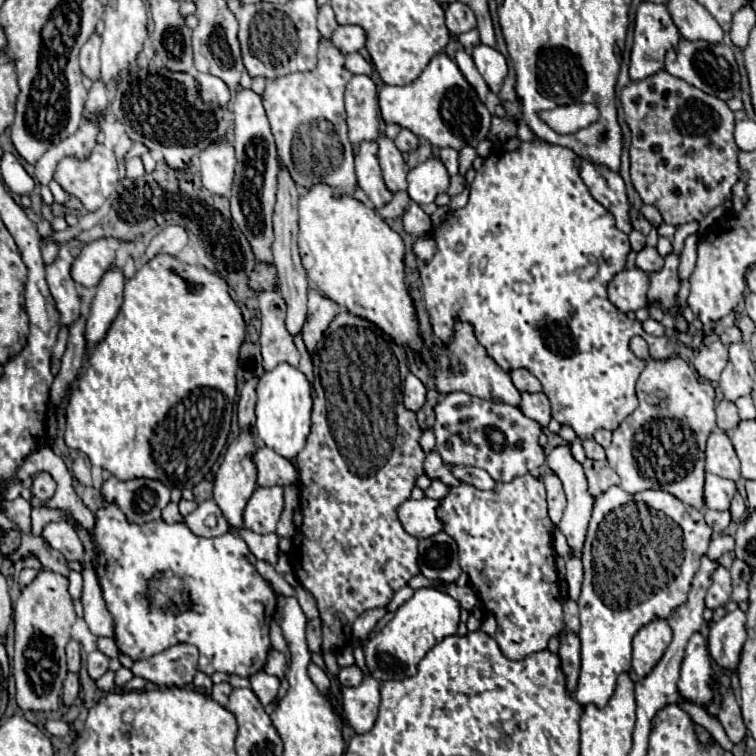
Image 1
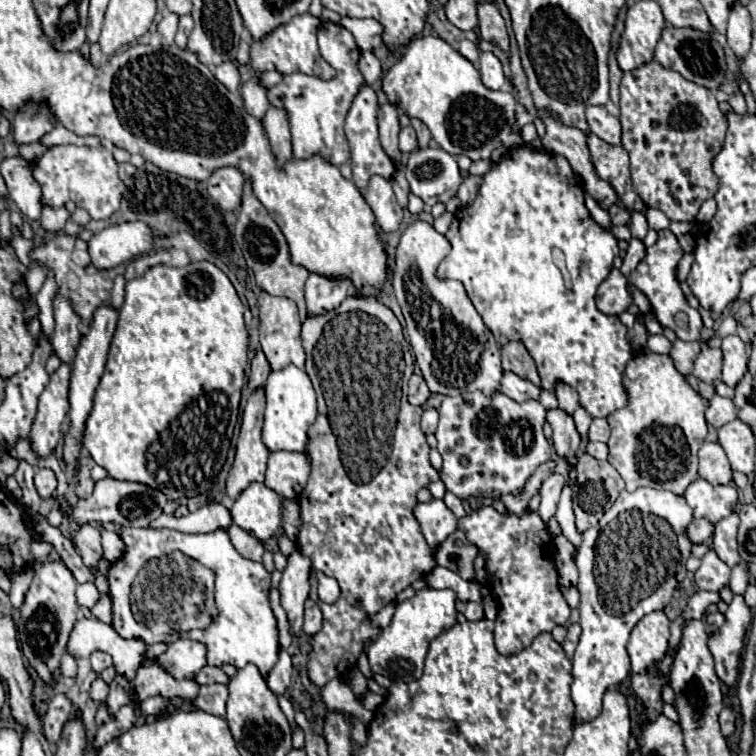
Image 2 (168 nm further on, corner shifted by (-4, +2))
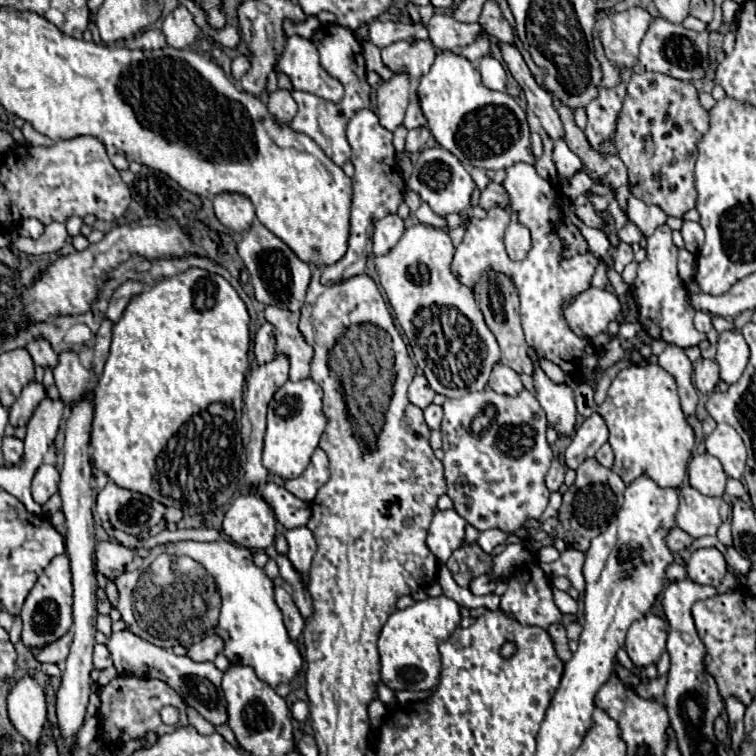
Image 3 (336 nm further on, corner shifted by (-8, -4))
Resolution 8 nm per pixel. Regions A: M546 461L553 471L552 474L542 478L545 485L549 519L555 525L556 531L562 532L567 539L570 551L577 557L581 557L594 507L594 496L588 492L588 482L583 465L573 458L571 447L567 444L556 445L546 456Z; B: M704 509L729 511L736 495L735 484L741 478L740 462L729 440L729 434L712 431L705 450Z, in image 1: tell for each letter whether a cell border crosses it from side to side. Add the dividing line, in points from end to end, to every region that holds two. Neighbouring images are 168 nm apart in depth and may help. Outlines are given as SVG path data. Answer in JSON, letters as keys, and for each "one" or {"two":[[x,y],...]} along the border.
{"A":{"two":[[553,473],[562,484],[565,497],[562,515],[555,525]]},"B":{"two":[[706,473],[714,473],[735,482]]}}

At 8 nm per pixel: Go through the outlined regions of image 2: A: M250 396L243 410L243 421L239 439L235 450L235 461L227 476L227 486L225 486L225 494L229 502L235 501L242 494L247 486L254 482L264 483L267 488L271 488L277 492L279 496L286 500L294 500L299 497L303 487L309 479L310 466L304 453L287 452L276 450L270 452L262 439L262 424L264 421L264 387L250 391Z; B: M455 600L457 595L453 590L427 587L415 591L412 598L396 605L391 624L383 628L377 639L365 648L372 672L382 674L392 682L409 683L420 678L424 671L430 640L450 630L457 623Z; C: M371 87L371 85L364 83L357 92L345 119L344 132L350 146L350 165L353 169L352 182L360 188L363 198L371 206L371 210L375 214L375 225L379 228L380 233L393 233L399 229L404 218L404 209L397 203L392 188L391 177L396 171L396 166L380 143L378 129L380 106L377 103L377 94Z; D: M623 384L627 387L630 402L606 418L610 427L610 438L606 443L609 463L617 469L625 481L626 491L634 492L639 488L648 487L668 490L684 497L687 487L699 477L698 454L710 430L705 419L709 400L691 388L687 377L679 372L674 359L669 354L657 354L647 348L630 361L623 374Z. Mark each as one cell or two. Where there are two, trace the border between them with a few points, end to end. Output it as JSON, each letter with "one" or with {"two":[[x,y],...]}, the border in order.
{"A":{"two":[[270,452],[267,456],[264,482]]},"B":"one","C":{"two":[[390,179],[375,173],[361,190]]},"D":"one"}

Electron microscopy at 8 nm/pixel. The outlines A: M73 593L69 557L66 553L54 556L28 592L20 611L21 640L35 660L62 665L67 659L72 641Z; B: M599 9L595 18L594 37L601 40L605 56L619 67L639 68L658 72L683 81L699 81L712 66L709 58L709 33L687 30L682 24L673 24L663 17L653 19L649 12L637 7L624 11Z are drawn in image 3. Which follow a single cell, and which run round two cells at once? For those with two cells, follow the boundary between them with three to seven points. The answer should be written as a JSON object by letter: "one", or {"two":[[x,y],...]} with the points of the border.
{"A":{"two":[[70,630],[57,639],[29,649]]},"B":{"two":[[654,19],[647,26],[646,32],[640,40],[636,61],[637,67]]}}

